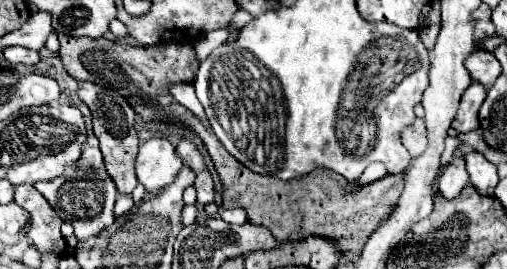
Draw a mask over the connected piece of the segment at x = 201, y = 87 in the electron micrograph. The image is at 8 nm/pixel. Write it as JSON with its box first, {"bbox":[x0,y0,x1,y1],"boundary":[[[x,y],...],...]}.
{"bbox":[193,60,219,128],"boundary":[[[207,60],[201,62],[201,68],[197,72],[197,78],[195,78],[193,86],[195,86],[195,94],[201,102],[201,106],[205,108],[205,114],[209,118],[211,128],[219,128],[219,124],[215,124],[215,116],[211,116],[211,96],[207,96]]]}

